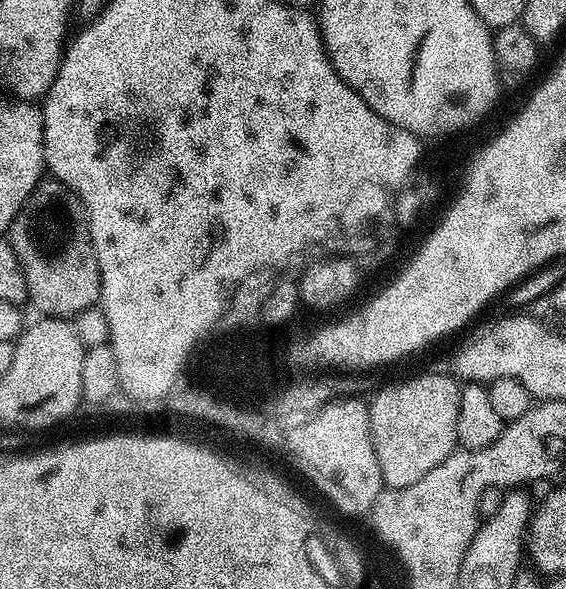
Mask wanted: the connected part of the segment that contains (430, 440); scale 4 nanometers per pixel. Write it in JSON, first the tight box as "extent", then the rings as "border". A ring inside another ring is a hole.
{"extent":[369,372,462,488],"border":[[[425,372],[422,376],[413,376],[398,384],[389,384],[386,388],[379,389],[371,399],[369,433],[375,446],[377,466],[383,470],[385,483],[389,488],[406,488],[419,482],[423,474],[431,474],[431,470],[435,470],[435,466],[442,464],[458,447],[457,423],[462,385],[450,376],[444,376],[441,372]]]}

